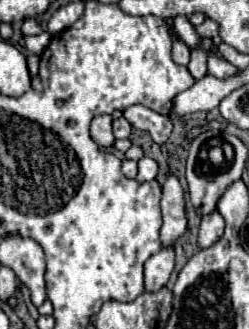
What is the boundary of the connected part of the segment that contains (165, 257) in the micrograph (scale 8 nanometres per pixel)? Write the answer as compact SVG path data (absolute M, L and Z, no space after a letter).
M162 248L144 264L144 287L147 292L160 290L174 270L174 248Z

